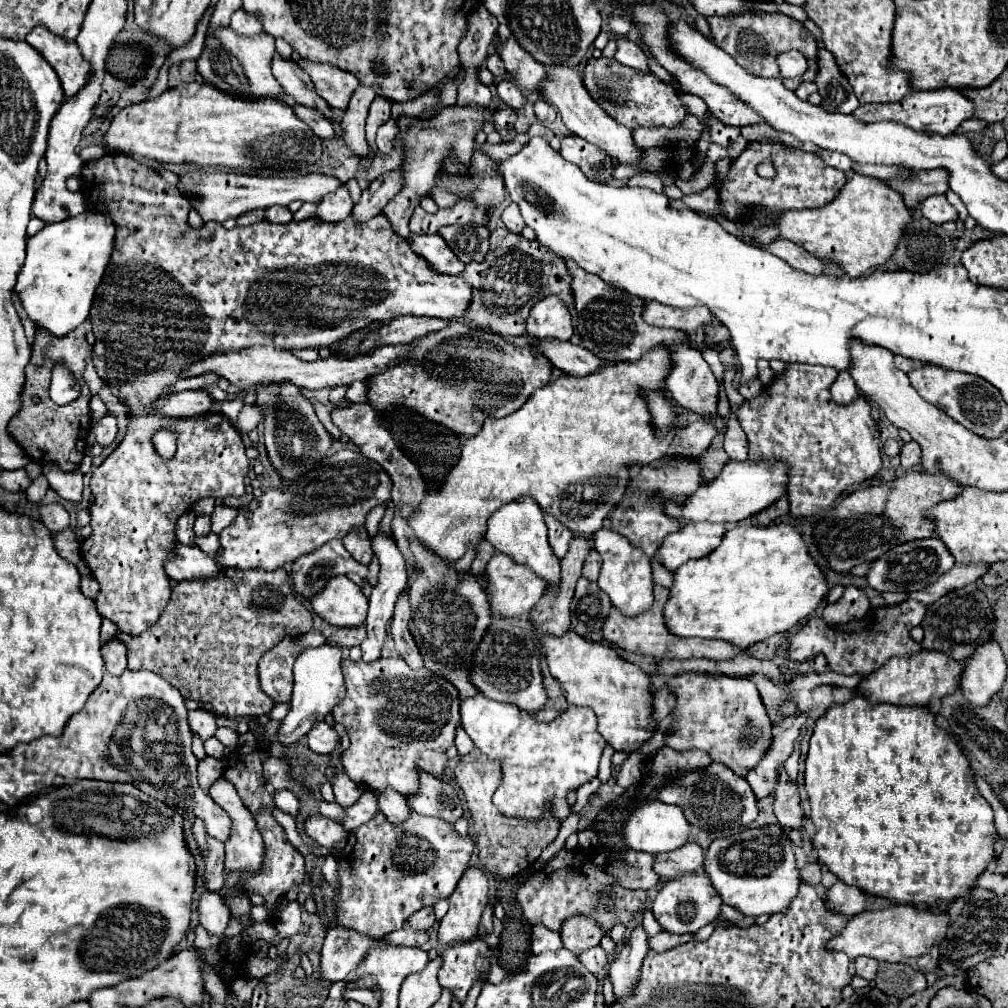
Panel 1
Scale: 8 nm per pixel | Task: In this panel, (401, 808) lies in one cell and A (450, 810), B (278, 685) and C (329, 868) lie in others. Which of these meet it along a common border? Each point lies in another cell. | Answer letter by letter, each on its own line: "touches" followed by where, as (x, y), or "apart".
A: touches (407, 804)
B: apart
C: apart

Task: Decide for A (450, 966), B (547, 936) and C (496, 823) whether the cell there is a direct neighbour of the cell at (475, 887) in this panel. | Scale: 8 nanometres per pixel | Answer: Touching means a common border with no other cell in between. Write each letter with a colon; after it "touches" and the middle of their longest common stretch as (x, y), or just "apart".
A: touches (461, 942)
B: apart
C: touches (484, 870)

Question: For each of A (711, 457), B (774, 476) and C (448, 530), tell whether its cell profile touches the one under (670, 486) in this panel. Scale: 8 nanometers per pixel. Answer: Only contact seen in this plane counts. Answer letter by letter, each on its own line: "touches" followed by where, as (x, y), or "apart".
A: touches (700, 470)
B: touches (678, 504)
C: touches (628, 483)

